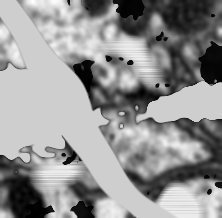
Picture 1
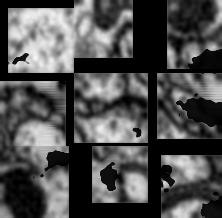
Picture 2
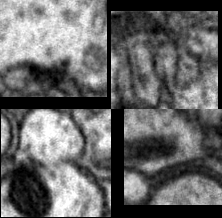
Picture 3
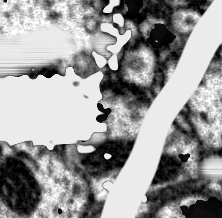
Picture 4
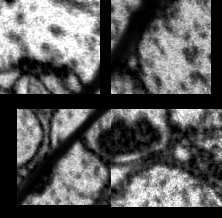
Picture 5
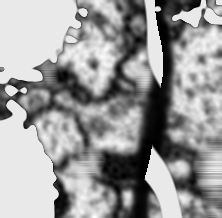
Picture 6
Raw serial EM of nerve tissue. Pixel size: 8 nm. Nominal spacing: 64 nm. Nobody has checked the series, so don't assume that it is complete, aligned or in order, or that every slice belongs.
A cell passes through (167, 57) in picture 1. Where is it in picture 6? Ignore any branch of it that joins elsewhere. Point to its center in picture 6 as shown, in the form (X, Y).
(138, 23)

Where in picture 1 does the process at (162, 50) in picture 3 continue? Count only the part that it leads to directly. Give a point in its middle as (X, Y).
(190, 51)

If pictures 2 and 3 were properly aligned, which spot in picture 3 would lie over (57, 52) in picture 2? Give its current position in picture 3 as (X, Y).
(45, 33)

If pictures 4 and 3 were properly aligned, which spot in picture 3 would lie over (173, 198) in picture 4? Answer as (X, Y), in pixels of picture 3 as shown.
(171, 177)

